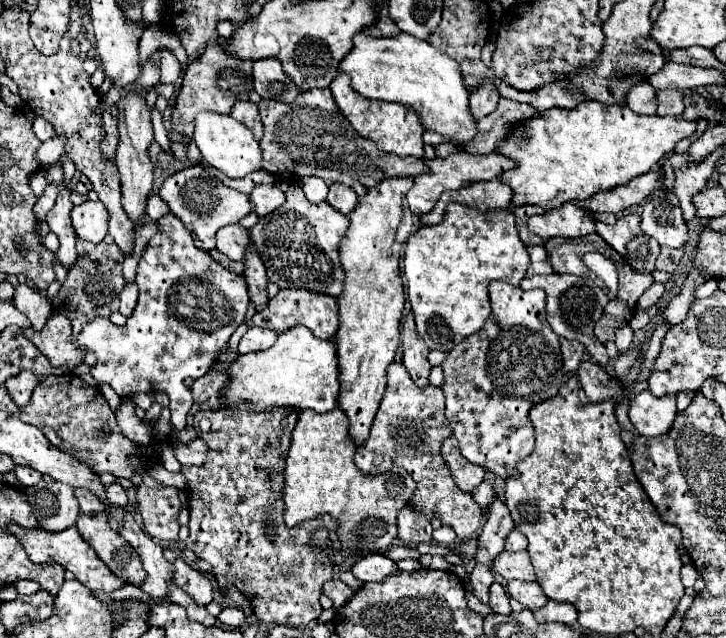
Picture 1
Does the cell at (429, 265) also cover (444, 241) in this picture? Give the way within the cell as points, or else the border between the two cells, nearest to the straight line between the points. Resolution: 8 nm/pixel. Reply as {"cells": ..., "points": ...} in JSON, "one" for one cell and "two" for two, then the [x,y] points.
{"cells":"one","points":[[432,258]]}

